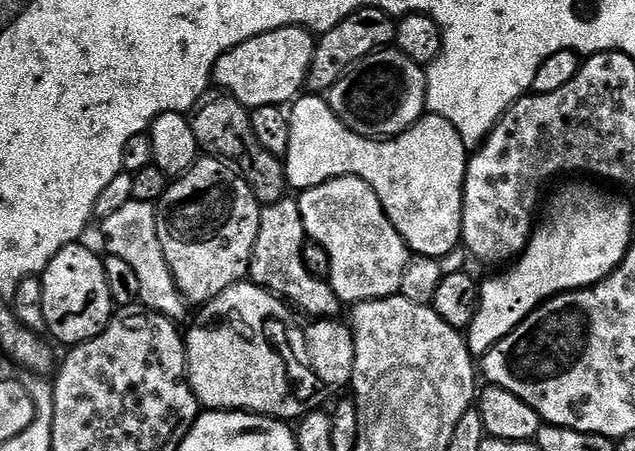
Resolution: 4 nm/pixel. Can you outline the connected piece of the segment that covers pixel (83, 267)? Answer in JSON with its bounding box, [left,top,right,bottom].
[42,243,114,347]

